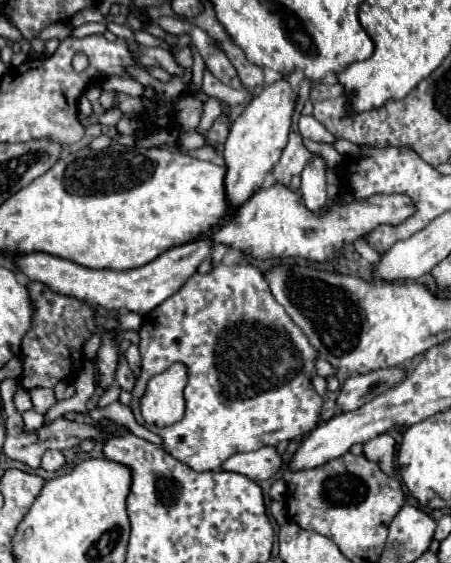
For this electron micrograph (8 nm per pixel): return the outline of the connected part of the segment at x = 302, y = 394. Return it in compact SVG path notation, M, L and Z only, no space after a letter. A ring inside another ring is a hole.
M221 263L207 275L191 275L175 295L151 311L151 327L149 313L143 317L139 337L143 365L131 401L135 419L139 425L155 431L163 439L163 449L171 457L197 473L219 469L221 463L235 453L257 451L267 445L275 447L279 441L291 441L297 435L309 433L319 423L323 399L311 385L317 351L311 347L299 325L295 325L287 311L275 301L263 273L249 263L233 267ZM173 363L183 363L187 367L185 417L169 427L153 427L143 421L139 401L145 393L147 381L153 375L163 373Z

